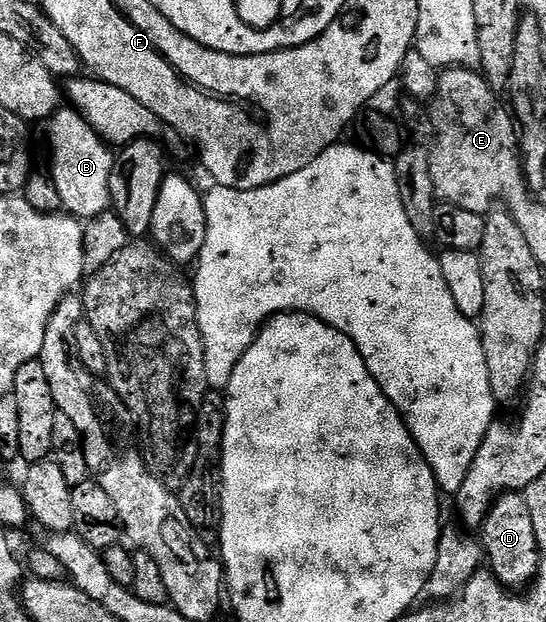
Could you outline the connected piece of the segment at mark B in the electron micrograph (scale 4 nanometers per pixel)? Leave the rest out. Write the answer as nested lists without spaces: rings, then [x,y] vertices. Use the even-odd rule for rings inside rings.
[[[71,106],[60,107],[46,121],[47,144],[51,147],[49,175],[61,194],[63,208],[70,215],[86,222],[111,207],[109,182],[115,169],[116,153],[112,145],[94,132],[93,126]]]

